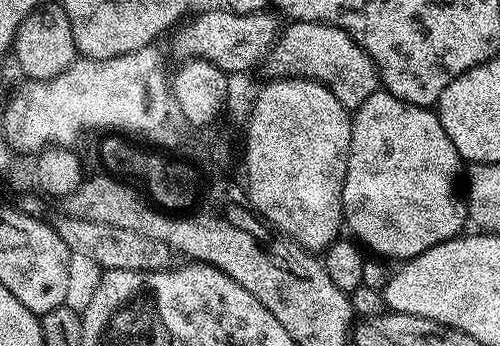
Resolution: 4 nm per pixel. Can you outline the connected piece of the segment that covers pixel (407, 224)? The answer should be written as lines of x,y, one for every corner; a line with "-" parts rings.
383,88
376,89
370,96
366,96
364,103
352,114
352,131
350,132
350,156
346,164
346,180
342,184
342,208
347,229
352,229
351,237
361,247
367,248
373,255
384,260
407,260
426,252
426,248
434,248
434,244
442,244
451,238
461,237
469,225
468,204
465,195
456,187
456,181
461,181
462,159
454,144
450,144
450,136
446,136
446,128
442,128
439,113
422,106
410,106
407,102
398,100
393,94

